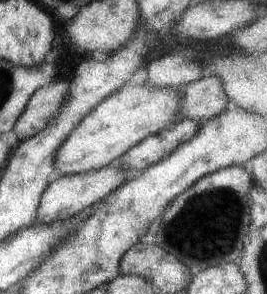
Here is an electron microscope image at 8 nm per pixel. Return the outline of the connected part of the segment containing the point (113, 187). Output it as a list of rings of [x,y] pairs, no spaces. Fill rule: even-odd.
[[[120,160],[95,171],[55,177],[41,196],[39,209],[37,209],[37,222],[49,225],[49,223],[71,219],[77,213],[88,211],[92,205],[105,200],[110,194],[117,191],[126,180],[125,167]]]

